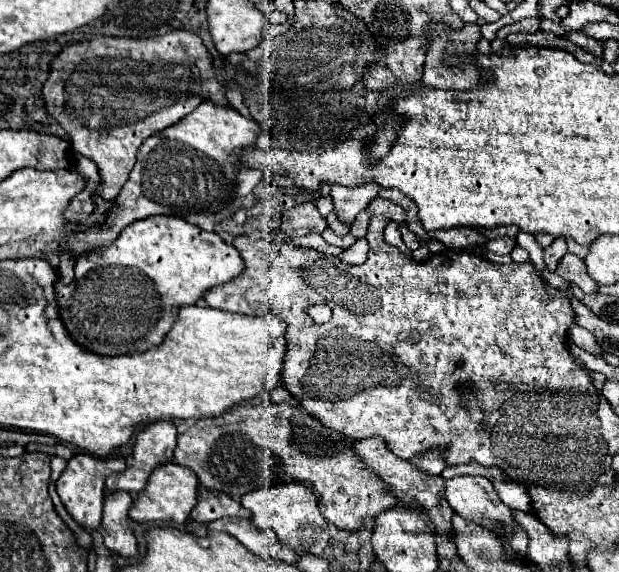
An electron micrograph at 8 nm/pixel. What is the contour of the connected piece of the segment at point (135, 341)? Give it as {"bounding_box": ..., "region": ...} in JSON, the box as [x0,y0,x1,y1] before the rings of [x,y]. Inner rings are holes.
{"bounding_box":[55,216,243,356],"region":[[[149,216],[121,230],[119,238],[109,246],[89,250],[77,260],[70,252],[63,252],[57,267],[55,290],[61,320],[67,332],[71,332],[71,338],[95,354],[117,356],[145,352],[161,344],[177,320],[179,306],[197,304],[197,300],[203,298],[205,290],[237,278],[243,268],[243,260],[235,246],[225,244],[215,232],[205,232],[199,226],[193,226],[177,216]]]}

